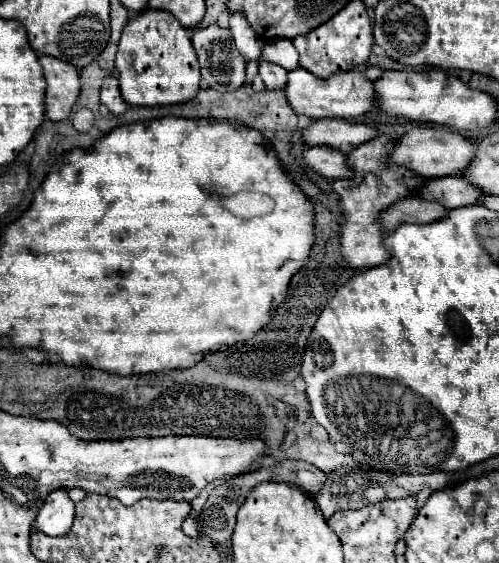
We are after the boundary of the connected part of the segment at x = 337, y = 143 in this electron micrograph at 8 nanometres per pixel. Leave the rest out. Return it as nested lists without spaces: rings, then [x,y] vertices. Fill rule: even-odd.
[[[315,119],[309,123],[309,127],[301,129],[305,145],[327,145],[337,151],[341,149],[341,153],[355,149],[367,139],[373,139],[375,133],[377,131],[373,127],[347,119]]]

